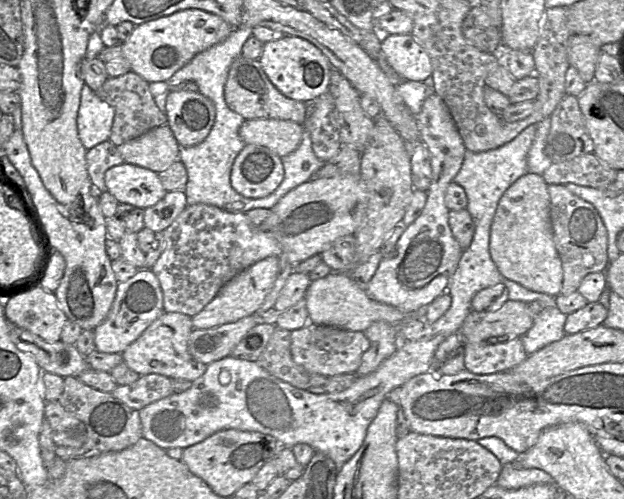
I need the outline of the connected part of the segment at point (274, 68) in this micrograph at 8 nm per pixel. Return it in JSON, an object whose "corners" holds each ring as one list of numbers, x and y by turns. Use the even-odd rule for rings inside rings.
{"corners":[[291,35,264,43,259,63,272,84,286,97,311,103,328,92,332,66,323,52,311,42]]}

